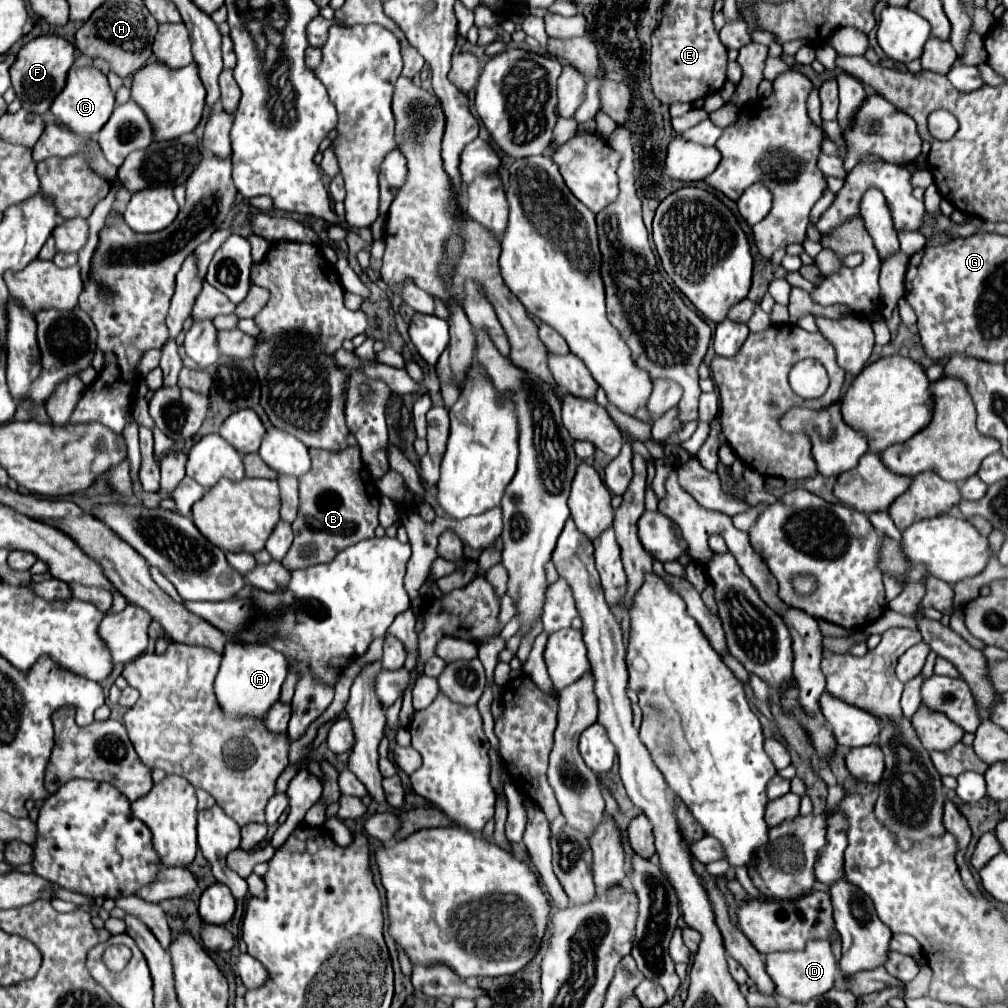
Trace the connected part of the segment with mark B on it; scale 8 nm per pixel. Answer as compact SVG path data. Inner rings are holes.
M359 446L355 448L345 448L345 450L337 450L337 452L329 452L329 450L309 450L311 454L311 470L301 476L299 480L299 514L297 520L293 522L293 546L289 548L287 556L283 558L283 566L287 570L299 570L299 568L309 568L321 562L329 562L335 554L339 554L341 550L361 542L361 540L369 540L375 536L375 528L379 526L377 514L379 514L379 490L375 486L375 480L371 476L371 472L365 468L363 460L361 460L361 450Z

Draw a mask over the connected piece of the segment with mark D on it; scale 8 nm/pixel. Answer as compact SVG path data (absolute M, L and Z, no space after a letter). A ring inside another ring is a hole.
M809 940L801 952L773 952L767 954L767 972L777 984L777 994L791 1002L809 1002L815 996L829 992L835 986L839 966L827 940Z

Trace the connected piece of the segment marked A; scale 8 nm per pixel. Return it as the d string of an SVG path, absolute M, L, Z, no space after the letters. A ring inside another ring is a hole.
M227 642L223 662L215 678L215 696L225 718L265 718L269 708L279 700L281 684L287 676L285 656L263 644Z

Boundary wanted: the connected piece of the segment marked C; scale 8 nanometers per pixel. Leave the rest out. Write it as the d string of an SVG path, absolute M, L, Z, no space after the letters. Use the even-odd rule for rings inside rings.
M87 66L87 68L69 70L65 88L51 104L51 114L57 118L57 124L65 126L67 130L71 130L75 134L83 134L83 136L93 136L109 120L113 108L115 108L115 96L107 84L107 76L101 74L93 66Z

